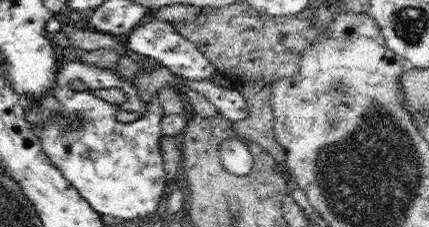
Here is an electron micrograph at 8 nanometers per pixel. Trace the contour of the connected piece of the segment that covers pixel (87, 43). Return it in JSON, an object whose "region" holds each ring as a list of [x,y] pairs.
{"region":[[[64,26],[63,32],[69,34],[72,40],[71,47],[82,50],[98,50],[99,48],[112,49],[120,56],[126,56],[127,47],[125,39],[120,35],[110,35],[90,29],[88,26],[80,29],[74,26]]]}

